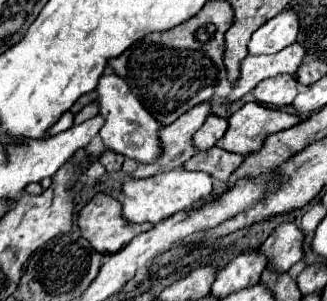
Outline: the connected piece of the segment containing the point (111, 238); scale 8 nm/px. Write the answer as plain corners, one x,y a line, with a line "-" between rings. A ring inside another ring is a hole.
102,193
94,195
76,217
80,235
98,253
116,253
118,249
126,247
138,233
148,231
150,223
124,223
120,213
122,205
118,199

